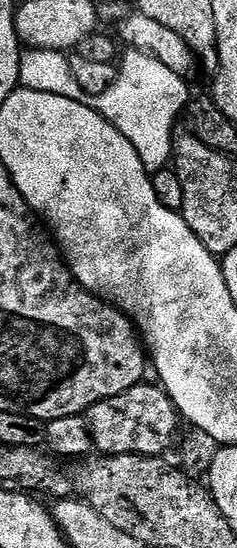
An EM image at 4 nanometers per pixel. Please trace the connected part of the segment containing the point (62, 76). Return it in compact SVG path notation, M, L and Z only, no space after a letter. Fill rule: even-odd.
M130 47L124 50L120 58L115 83L111 83L111 87L107 87L107 91L100 95L89 95L79 86L72 74L69 57L58 49L26 48L21 54L18 81L24 89L61 95L94 109L103 120L114 125L125 136L131 147L135 147L139 159L143 159L143 167L151 175L166 168L173 160L173 124L180 113L182 116L186 112L191 100L189 83L152 54Z

